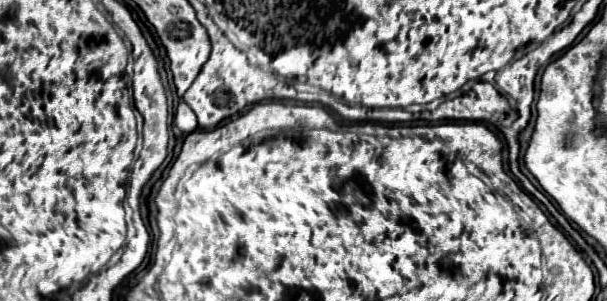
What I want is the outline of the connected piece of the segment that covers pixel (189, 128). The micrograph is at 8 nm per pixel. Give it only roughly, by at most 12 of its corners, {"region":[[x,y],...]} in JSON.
{"region":[[184,103],[178,105],[174,123],[180,131],[198,129],[196,115]]}

